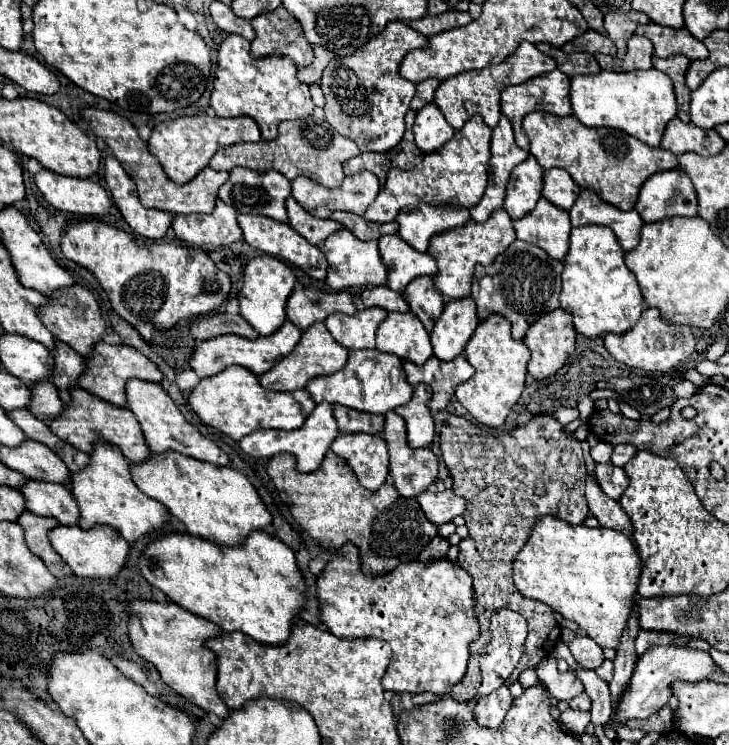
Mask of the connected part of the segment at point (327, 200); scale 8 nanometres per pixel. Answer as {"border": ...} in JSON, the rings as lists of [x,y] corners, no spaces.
{"border":[[[357,173],[357,175],[351,175],[351,177],[345,177],[343,185],[337,187],[337,189],[327,189],[327,187],[321,187],[319,183],[307,179],[307,177],[297,177],[293,181],[293,193],[291,195],[313,217],[327,219],[333,211],[349,211],[349,213],[363,215],[365,209],[377,197],[377,193],[379,193],[379,179],[373,173]]]}

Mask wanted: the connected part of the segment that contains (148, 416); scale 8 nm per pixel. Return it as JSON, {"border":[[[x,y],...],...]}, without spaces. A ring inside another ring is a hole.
{"border":[[[129,379],[125,385],[127,393],[127,407],[133,411],[137,417],[145,443],[153,453],[163,453],[167,449],[179,451],[187,457],[207,461],[213,465],[229,465],[229,457],[207,437],[203,437],[191,423],[185,421],[185,417],[179,413],[179,409],[173,405],[171,397],[165,393],[165,389],[159,383],[143,381],[143,379]]]}

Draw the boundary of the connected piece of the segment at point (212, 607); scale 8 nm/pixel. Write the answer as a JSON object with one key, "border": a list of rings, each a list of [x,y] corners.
{"border":[[[265,531],[249,533],[249,539],[245,539],[239,547],[217,545],[189,533],[167,533],[151,541],[143,549],[141,557],[137,559],[137,565],[141,575],[153,587],[161,589],[173,603],[195,615],[201,615],[207,621],[213,621],[221,627],[221,631],[241,631],[265,645],[281,645],[287,641],[293,617],[299,613],[305,601],[305,595],[301,593],[301,589],[305,589],[305,583],[301,571],[295,565],[293,551],[281,539]]]}

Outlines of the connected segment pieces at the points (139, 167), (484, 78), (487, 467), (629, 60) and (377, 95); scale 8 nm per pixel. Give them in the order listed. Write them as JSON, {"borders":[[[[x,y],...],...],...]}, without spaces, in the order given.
{"borders":[[[[87,107],[81,111],[81,119],[89,123],[89,131],[95,133],[97,137],[101,137],[113,151],[113,155],[117,157],[117,161],[121,163],[121,167],[127,171],[127,175],[135,181],[137,185],[137,193],[139,193],[139,201],[143,207],[155,207],[161,211],[169,211],[173,215],[189,215],[189,213],[211,213],[215,209],[215,199],[217,199],[217,189],[229,179],[227,171],[213,171],[211,167],[205,167],[195,179],[191,179],[185,185],[177,185],[173,183],[165,171],[161,169],[159,161],[149,153],[147,143],[139,137],[137,129],[133,127],[133,123],[113,111],[101,111],[95,107]]],[[[523,41],[519,45],[519,49],[513,55],[509,55],[503,63],[485,67],[481,71],[467,71],[467,73],[461,73],[461,75],[455,75],[455,77],[449,77],[447,81],[443,81],[441,87],[435,91],[435,105],[441,109],[447,123],[455,131],[459,131],[465,125],[465,117],[473,117],[473,115],[481,115],[483,121],[493,129],[501,117],[501,109],[499,109],[501,91],[509,85],[519,85],[519,83],[525,83],[537,75],[549,73],[555,67],[557,65],[551,57],[537,51],[533,43]]],[[[451,415],[439,433],[439,445],[443,451],[445,465],[453,477],[453,491],[465,499],[465,525],[469,537],[459,543],[457,563],[467,569],[473,577],[475,593],[475,615],[479,621],[479,637],[471,643],[471,657],[465,677],[451,689],[455,701],[469,701],[477,695],[481,685],[479,657],[489,641],[489,617],[497,609],[511,609],[521,613],[529,623],[529,637],[525,643],[525,653],[519,661],[519,667],[509,677],[509,683],[496,691],[480,697],[474,709],[474,718],[481,727],[495,729],[501,725],[507,709],[513,701],[509,685],[525,669],[537,667],[551,649],[557,645],[561,629],[553,617],[553,609],[541,601],[525,599],[517,587],[511,583],[511,563],[519,549],[523,549],[533,523],[543,515],[559,517],[571,525],[581,525],[589,515],[585,501],[585,463],[581,453],[581,443],[563,431],[563,425],[551,415],[535,415],[527,425],[515,427],[511,431],[491,429],[469,423],[465,417]]],[[[633,35],[629,39],[627,45],[627,55],[623,59],[617,57],[609,57],[609,55],[601,55],[597,53],[595,59],[599,63],[601,69],[605,71],[635,71],[635,69],[649,69],[651,65],[651,57],[653,57],[653,45],[647,37],[641,35]]],[[[393,21],[379,37],[373,37],[353,55],[333,59],[321,77],[321,89],[327,99],[323,107],[327,123],[355,141],[361,151],[391,151],[405,133],[405,113],[415,95],[415,83],[399,75],[399,65],[409,51],[427,45],[429,39],[425,35],[413,31],[407,23]]]]}

